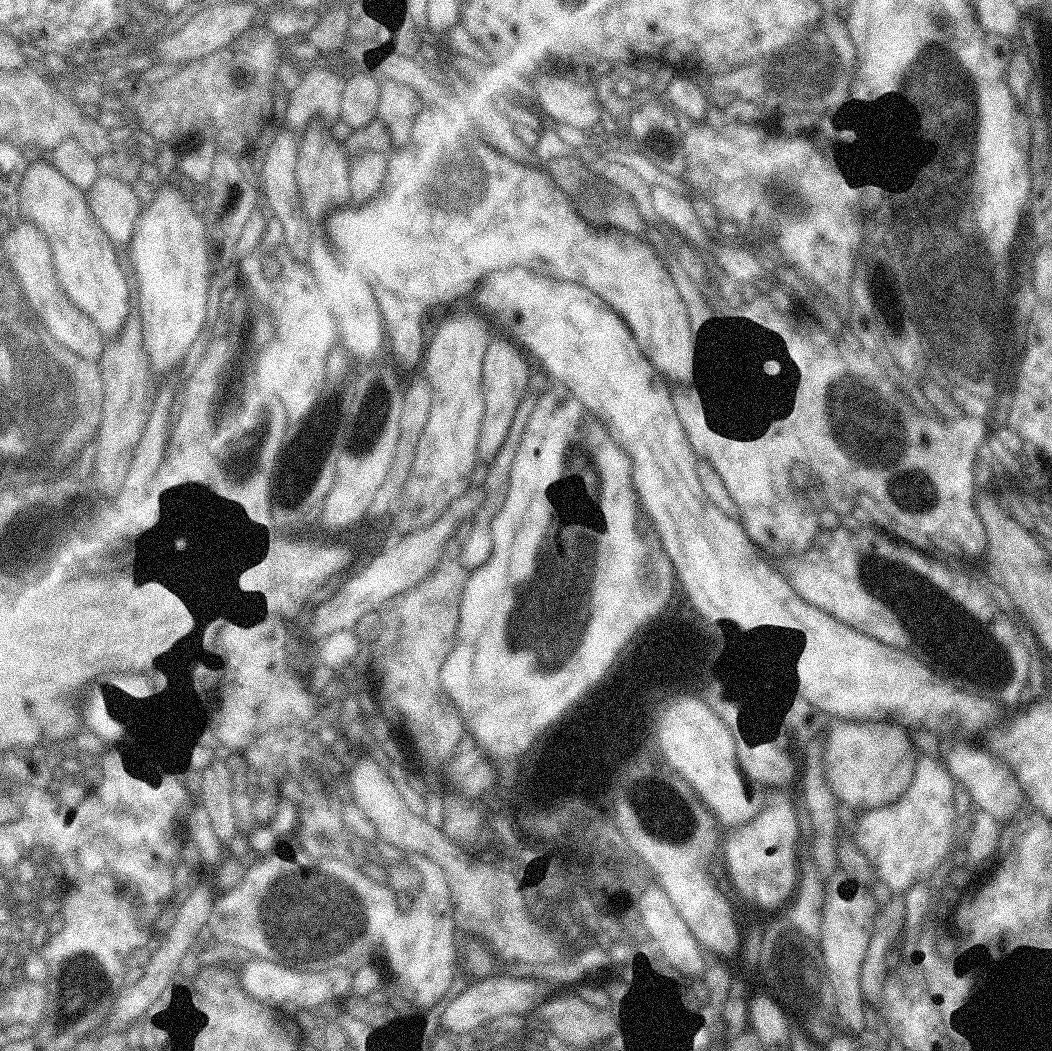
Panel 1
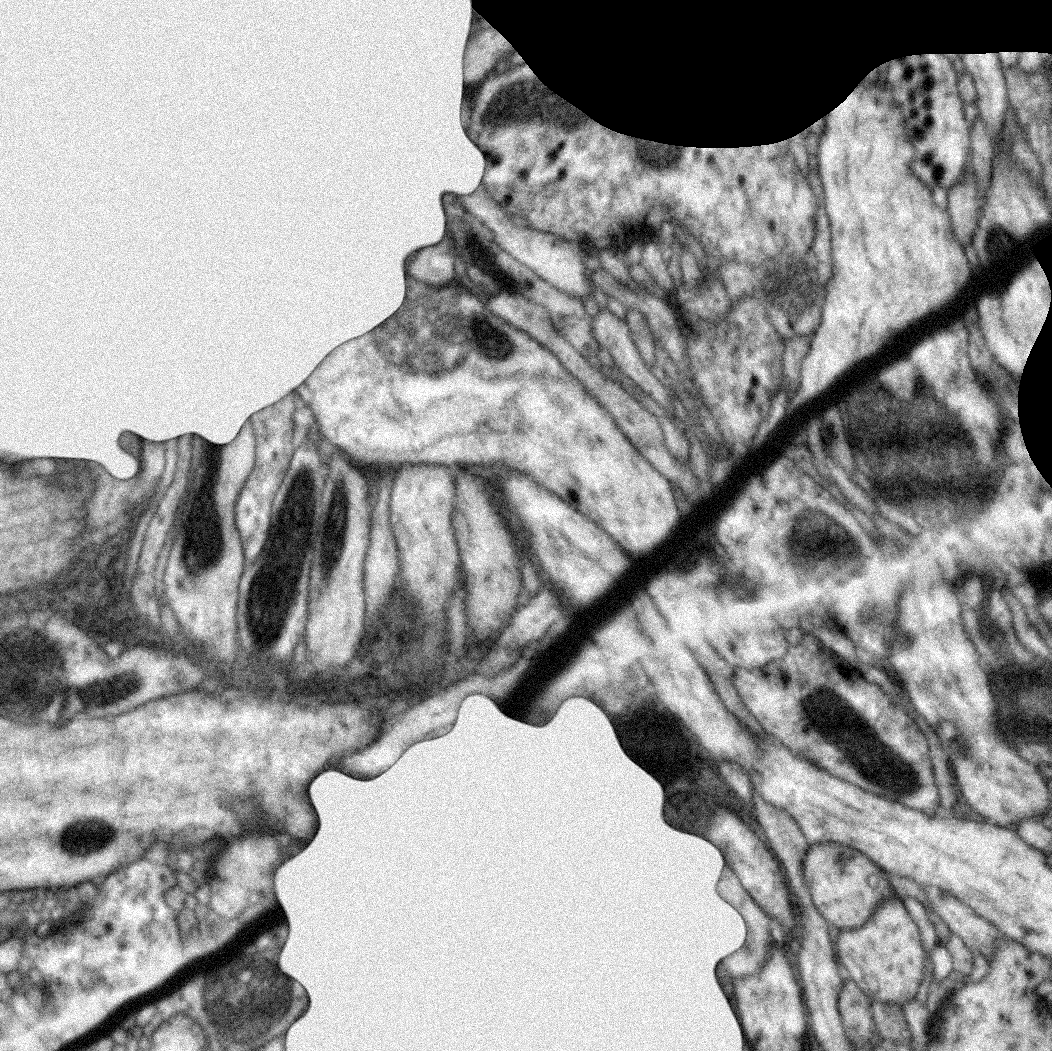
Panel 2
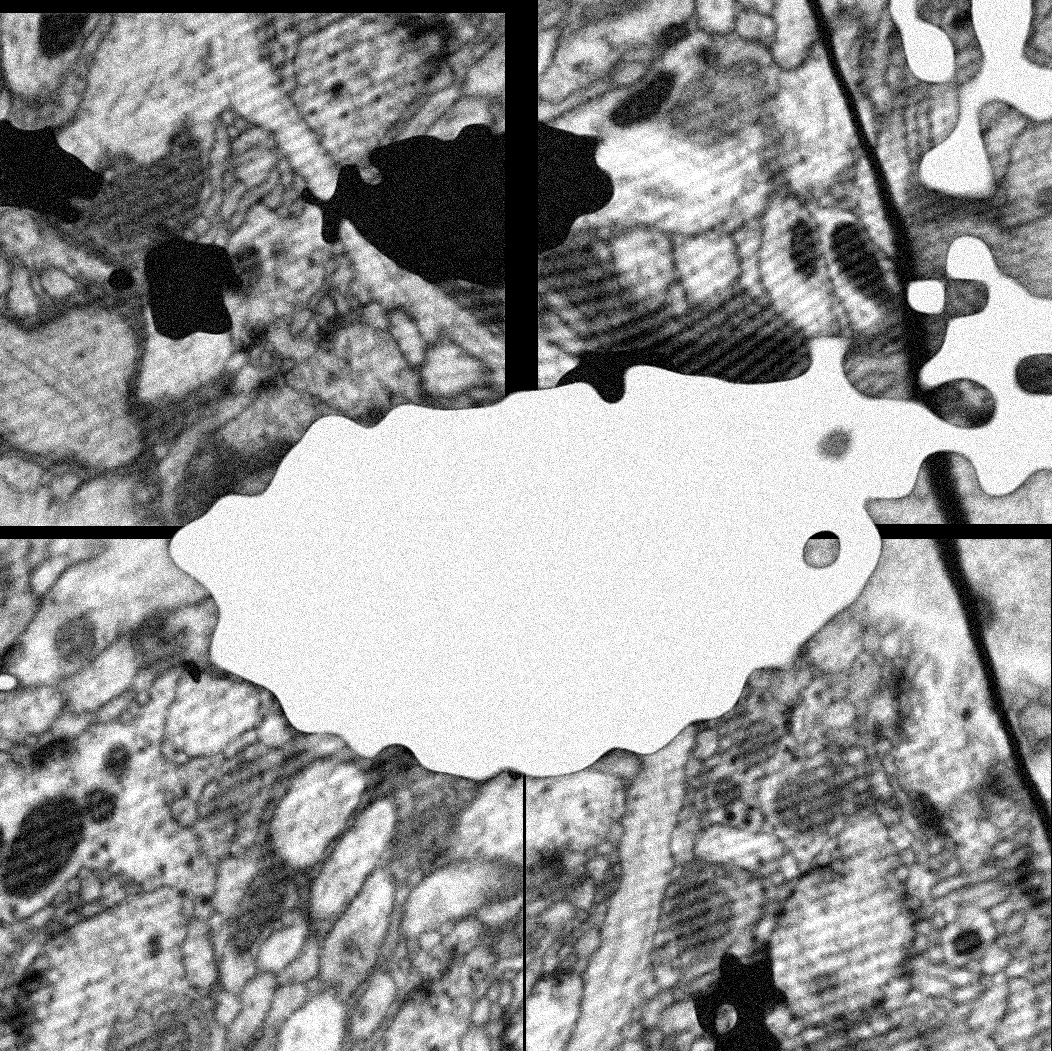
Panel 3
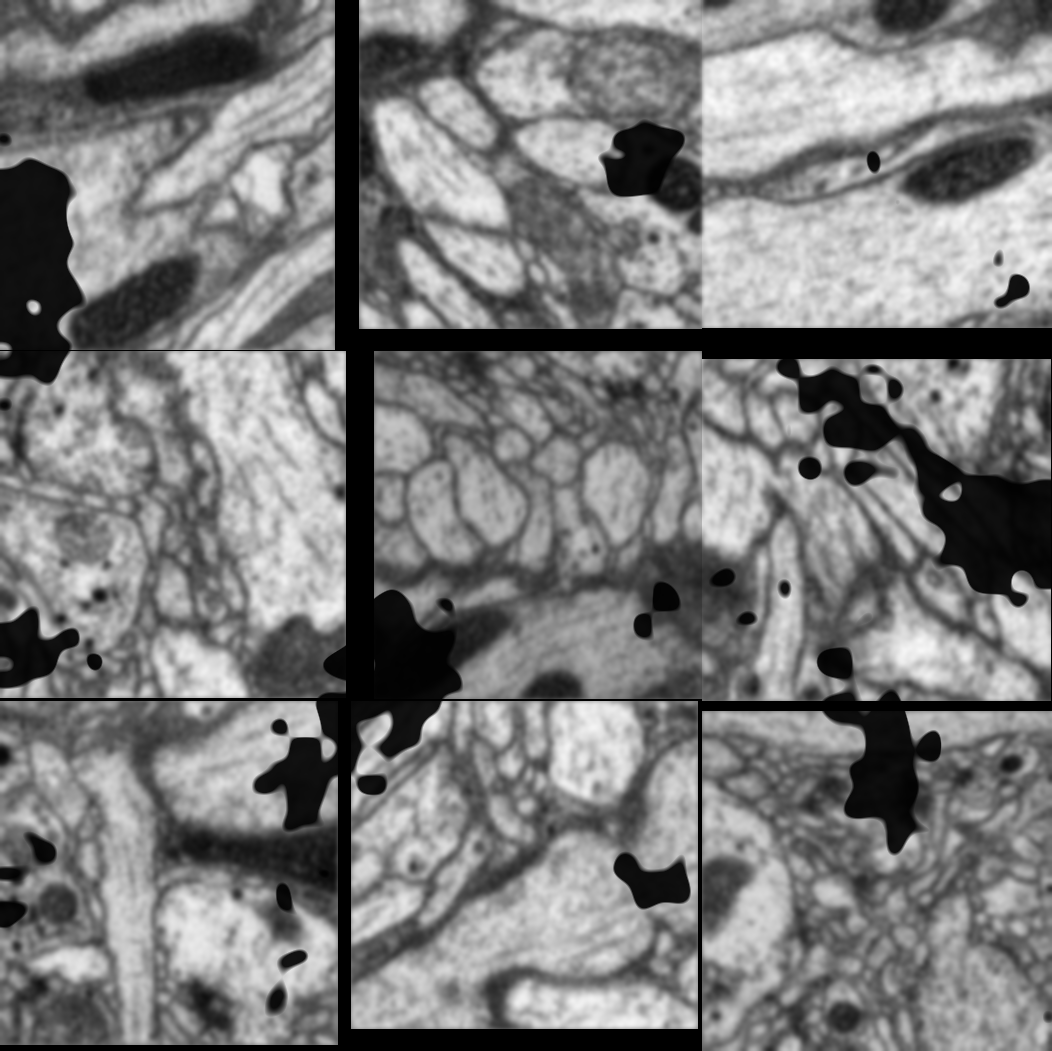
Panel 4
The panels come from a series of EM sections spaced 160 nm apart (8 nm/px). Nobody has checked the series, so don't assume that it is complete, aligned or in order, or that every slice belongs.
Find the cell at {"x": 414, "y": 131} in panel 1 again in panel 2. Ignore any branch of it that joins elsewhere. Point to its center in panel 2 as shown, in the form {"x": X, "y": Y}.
{"x": 432, "y": 264}

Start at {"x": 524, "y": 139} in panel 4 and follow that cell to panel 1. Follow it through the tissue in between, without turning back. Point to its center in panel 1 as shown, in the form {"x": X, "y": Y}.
{"x": 909, "y": 839}

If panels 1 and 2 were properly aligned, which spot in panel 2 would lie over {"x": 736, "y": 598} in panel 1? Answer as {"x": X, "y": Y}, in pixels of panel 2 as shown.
{"x": 697, "y": 705}

